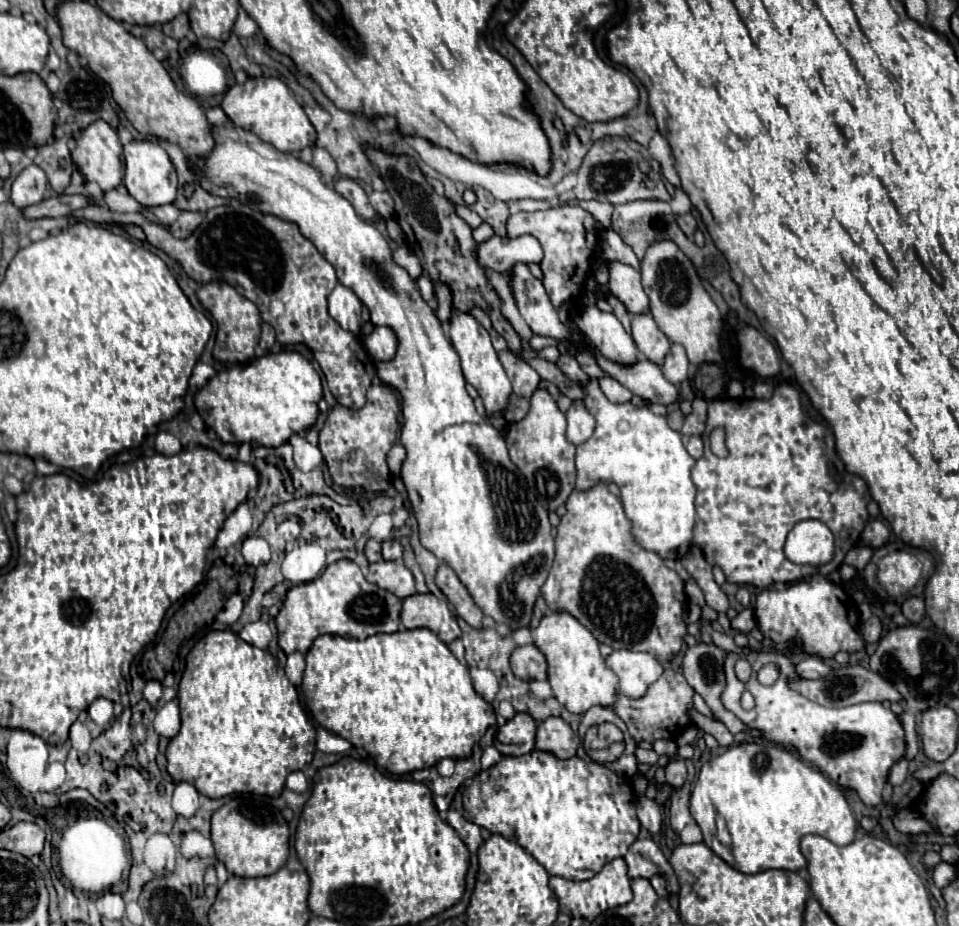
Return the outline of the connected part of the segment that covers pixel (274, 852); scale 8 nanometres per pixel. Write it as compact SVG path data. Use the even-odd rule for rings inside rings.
M240 794L228 800L220 810L212 814L212 844L216 858L226 866L230 874L242 878L270 876L280 870L288 858L288 824L282 818L280 810L262 802L262 796Z

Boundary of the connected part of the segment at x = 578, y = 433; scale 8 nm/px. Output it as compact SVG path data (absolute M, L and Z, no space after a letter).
M576 400L576 404L572 404L572 406L568 408L566 420L568 420L566 438L568 438L568 442L572 442L572 444L576 444L576 446L582 444L582 442L586 442L586 440L592 436L594 426L596 426L592 414L584 408L582 400Z

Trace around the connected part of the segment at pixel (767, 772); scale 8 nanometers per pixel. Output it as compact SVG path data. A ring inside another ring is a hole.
M772 742L734 744L724 754L706 762L692 790L690 812L702 828L704 844L742 874L758 874L770 868L804 868L806 858L800 852L800 840L806 834L820 834L838 846L846 846L856 836L856 818L844 798L844 792L828 782L819 770L806 766L785 747Z

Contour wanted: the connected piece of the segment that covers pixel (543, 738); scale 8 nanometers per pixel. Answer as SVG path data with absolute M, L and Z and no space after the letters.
M546 718L538 724L536 732L536 750L550 752L562 760L576 756L576 748L580 744L578 734L562 718Z

